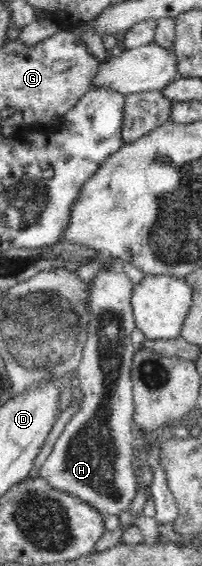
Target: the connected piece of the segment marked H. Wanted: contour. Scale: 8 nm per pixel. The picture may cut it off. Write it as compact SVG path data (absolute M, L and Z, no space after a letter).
M119 268L98 274L92 283L93 288L90 296L92 317L88 326L84 357L76 376L83 398L79 410L67 422L65 429L53 444L52 451L39 467L38 476L45 480L51 489L79 498L103 516L119 516L122 512L126 512L126 516L132 516L134 524L143 531L146 540L154 545L160 536L154 517L146 517L143 513L134 514L131 510L131 504L141 486L139 471L133 465L133 459L135 459L133 440L136 437L136 429L134 427L134 395L130 375L133 356L137 350L131 344L131 332L135 328L135 321L133 321L133 311L129 300L131 300L134 283Z

